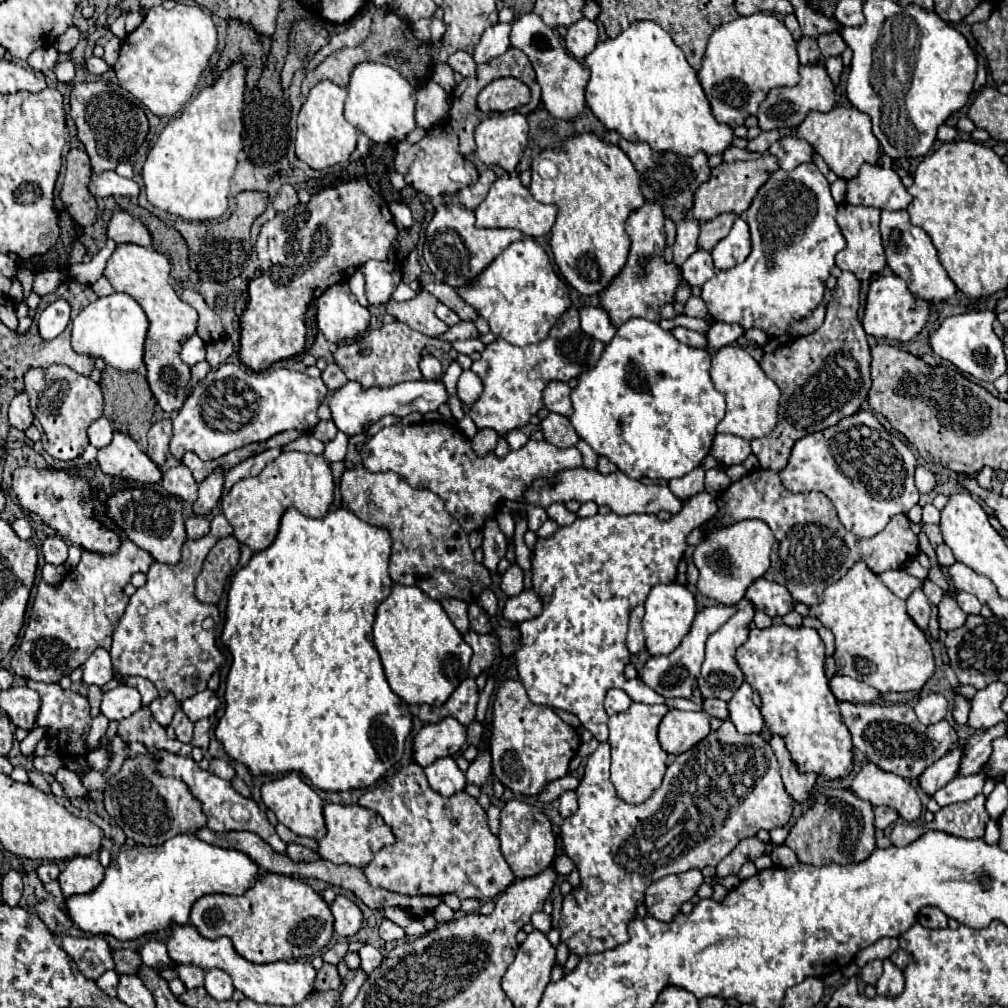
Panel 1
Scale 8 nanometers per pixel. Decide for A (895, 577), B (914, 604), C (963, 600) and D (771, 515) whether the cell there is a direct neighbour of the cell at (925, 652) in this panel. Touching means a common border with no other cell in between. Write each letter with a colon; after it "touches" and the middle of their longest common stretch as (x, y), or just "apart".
A: touches (890, 589)
B: touches (912, 618)
C: apart
D: touches (843, 575)

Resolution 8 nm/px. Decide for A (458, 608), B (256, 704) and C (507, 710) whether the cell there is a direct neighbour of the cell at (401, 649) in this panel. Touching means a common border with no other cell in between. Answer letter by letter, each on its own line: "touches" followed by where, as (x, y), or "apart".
A: touches (450, 618)
B: touches (378, 651)
C: apart

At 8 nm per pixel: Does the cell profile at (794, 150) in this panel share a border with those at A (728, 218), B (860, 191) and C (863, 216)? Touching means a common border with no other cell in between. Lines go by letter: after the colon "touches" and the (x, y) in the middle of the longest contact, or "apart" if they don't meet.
A: apart
B: apart
C: apart

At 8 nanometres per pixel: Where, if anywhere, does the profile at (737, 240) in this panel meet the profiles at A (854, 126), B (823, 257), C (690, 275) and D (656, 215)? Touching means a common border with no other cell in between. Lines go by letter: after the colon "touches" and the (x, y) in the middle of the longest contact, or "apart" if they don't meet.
A: apart
B: touches (750, 248)
C: touches (712, 261)
D: apart

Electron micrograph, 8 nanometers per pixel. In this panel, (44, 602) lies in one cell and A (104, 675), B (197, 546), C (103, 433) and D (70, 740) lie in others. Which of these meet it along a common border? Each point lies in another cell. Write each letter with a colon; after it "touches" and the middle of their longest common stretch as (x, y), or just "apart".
A: touches (92, 653)
B: touches (117, 623)
C: apart
D: touches (43, 681)

